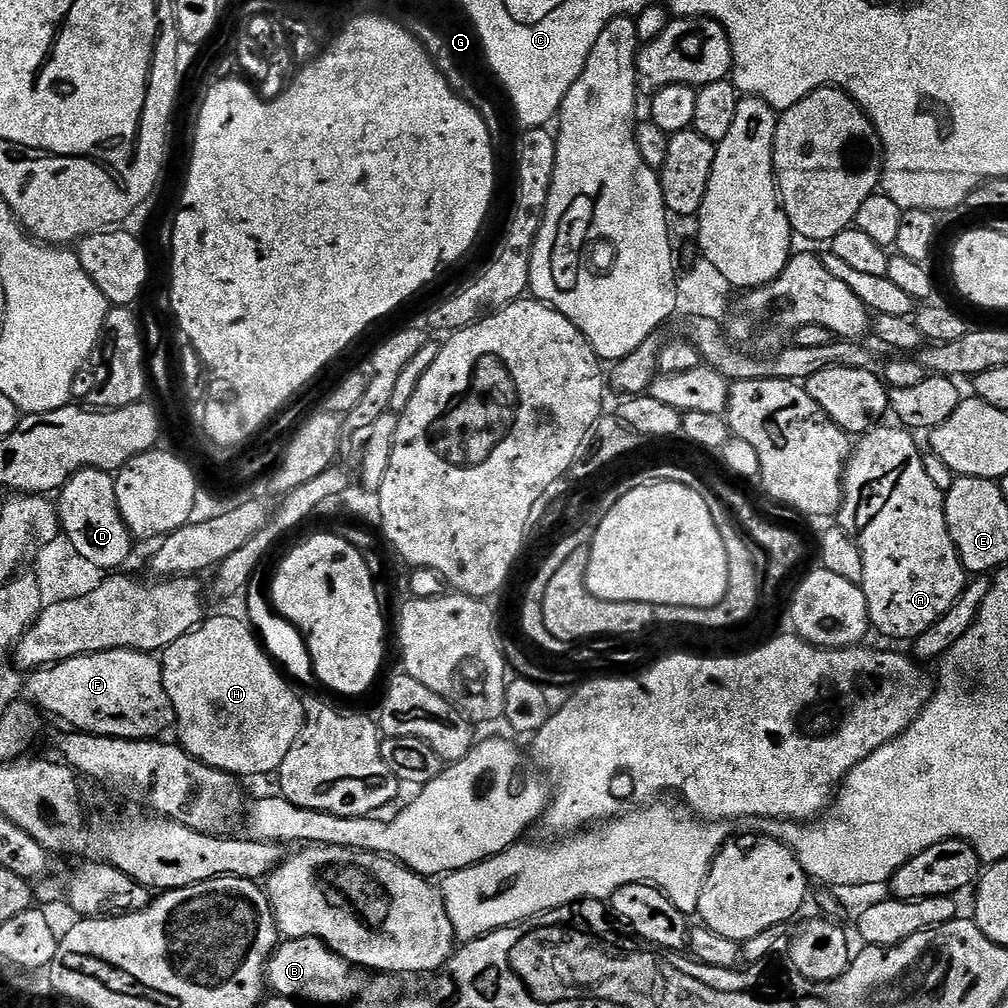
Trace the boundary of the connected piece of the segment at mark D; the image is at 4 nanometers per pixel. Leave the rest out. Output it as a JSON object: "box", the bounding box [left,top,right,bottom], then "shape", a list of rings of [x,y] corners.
{"box":[58,468,134,570],"shape":[[[83,468],[75,472],[58,493],[58,515],[62,534],[74,544],[75,549],[78,550],[79,554],[82,554],[83,558],[89,562],[94,562],[103,570],[123,569],[124,563],[132,552],[134,537],[120,513],[118,494],[116,493],[116,478],[113,473],[103,472],[97,468]]]}

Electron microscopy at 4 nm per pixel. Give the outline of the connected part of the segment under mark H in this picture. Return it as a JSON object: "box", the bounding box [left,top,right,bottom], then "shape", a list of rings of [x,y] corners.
{"box":[162,616,304,778],"shape":[[[216,616],[213,620],[212,617],[205,619],[199,628],[196,628],[193,632],[187,632],[185,636],[178,638],[178,642],[174,642],[169,648],[164,649],[162,653],[164,685],[166,686],[166,694],[172,703],[175,727],[177,729],[180,727],[178,743],[188,755],[195,760],[202,761],[206,766],[217,768],[220,772],[227,772],[228,775],[237,778],[243,778],[243,776],[268,776],[271,772],[272,775],[279,773],[286,754],[290,754],[290,746],[294,746],[298,734],[304,729],[304,700],[301,697],[296,697],[295,690],[297,691],[297,689],[282,675],[281,669],[277,667],[272,657],[262,647],[261,641],[254,635],[253,629],[243,619],[241,620],[235,620],[232,616]]]}

